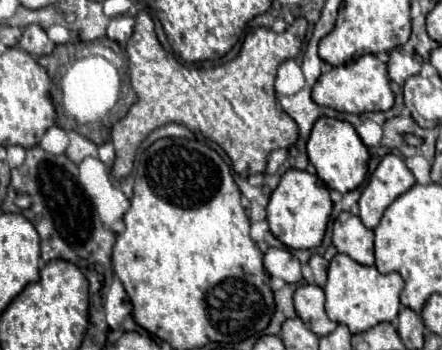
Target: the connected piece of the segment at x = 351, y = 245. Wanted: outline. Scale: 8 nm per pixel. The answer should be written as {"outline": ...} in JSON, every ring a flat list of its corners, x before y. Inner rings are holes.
{"outline":[[341,212,333,222,333,246,363,266,373,266,373,230,365,228,359,216]]}

